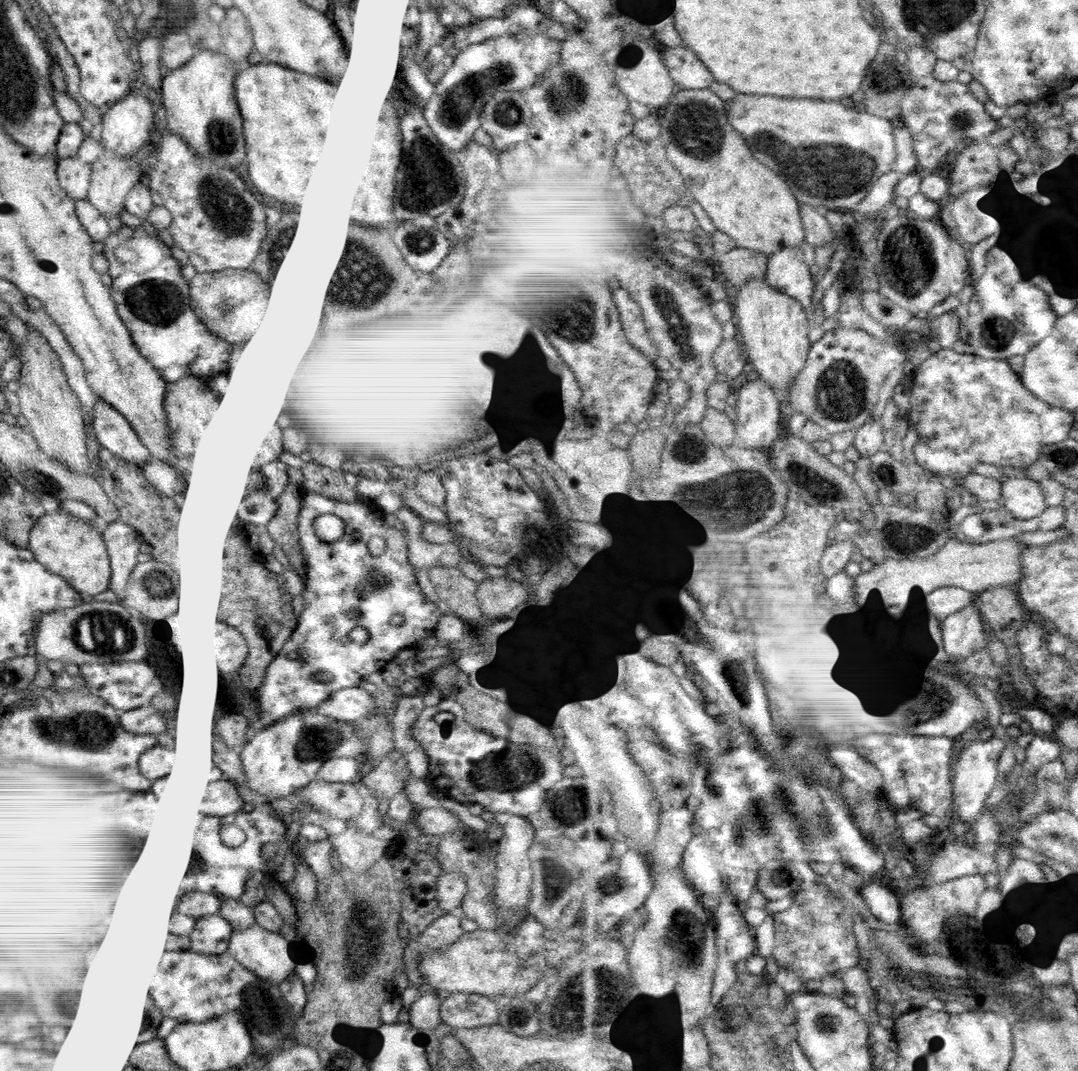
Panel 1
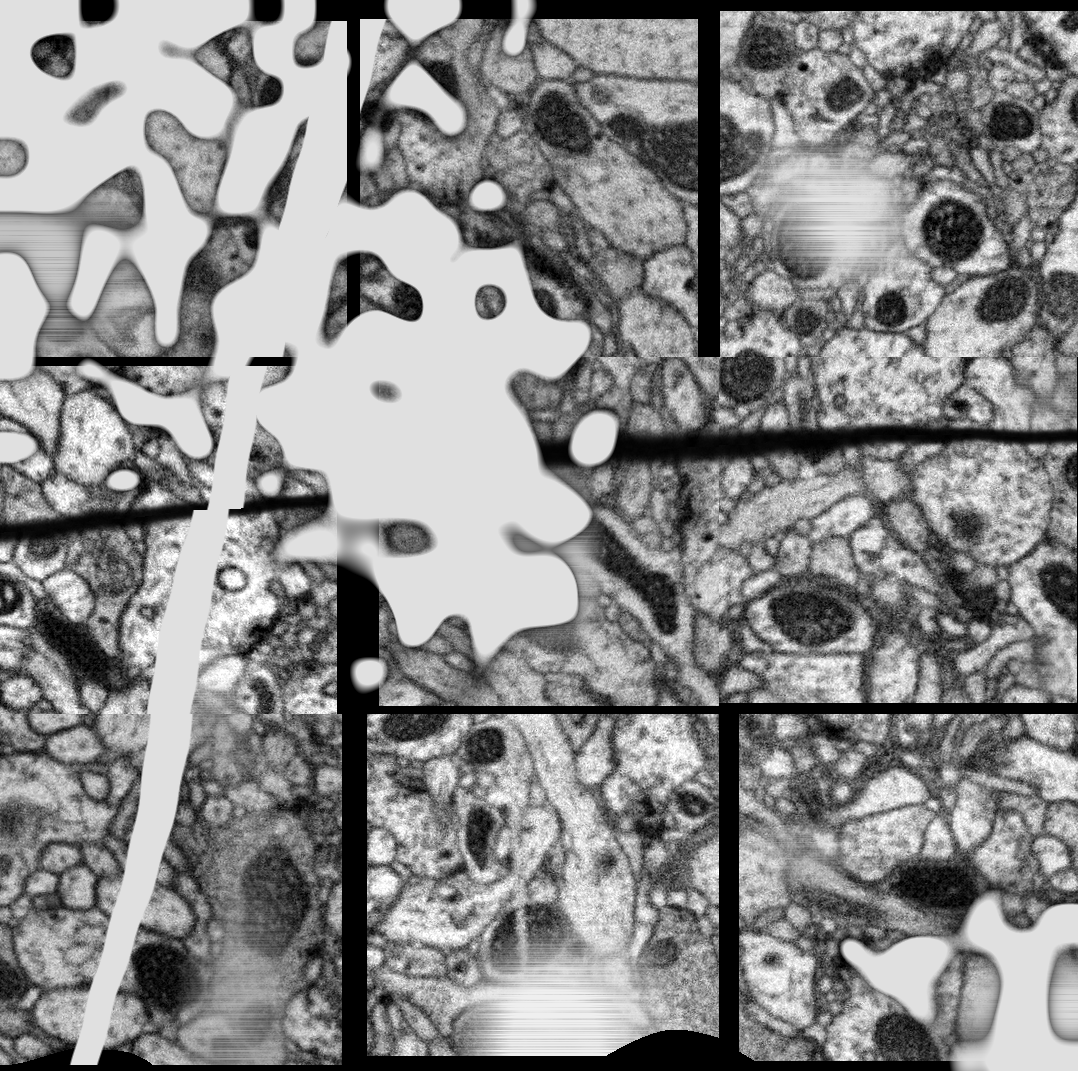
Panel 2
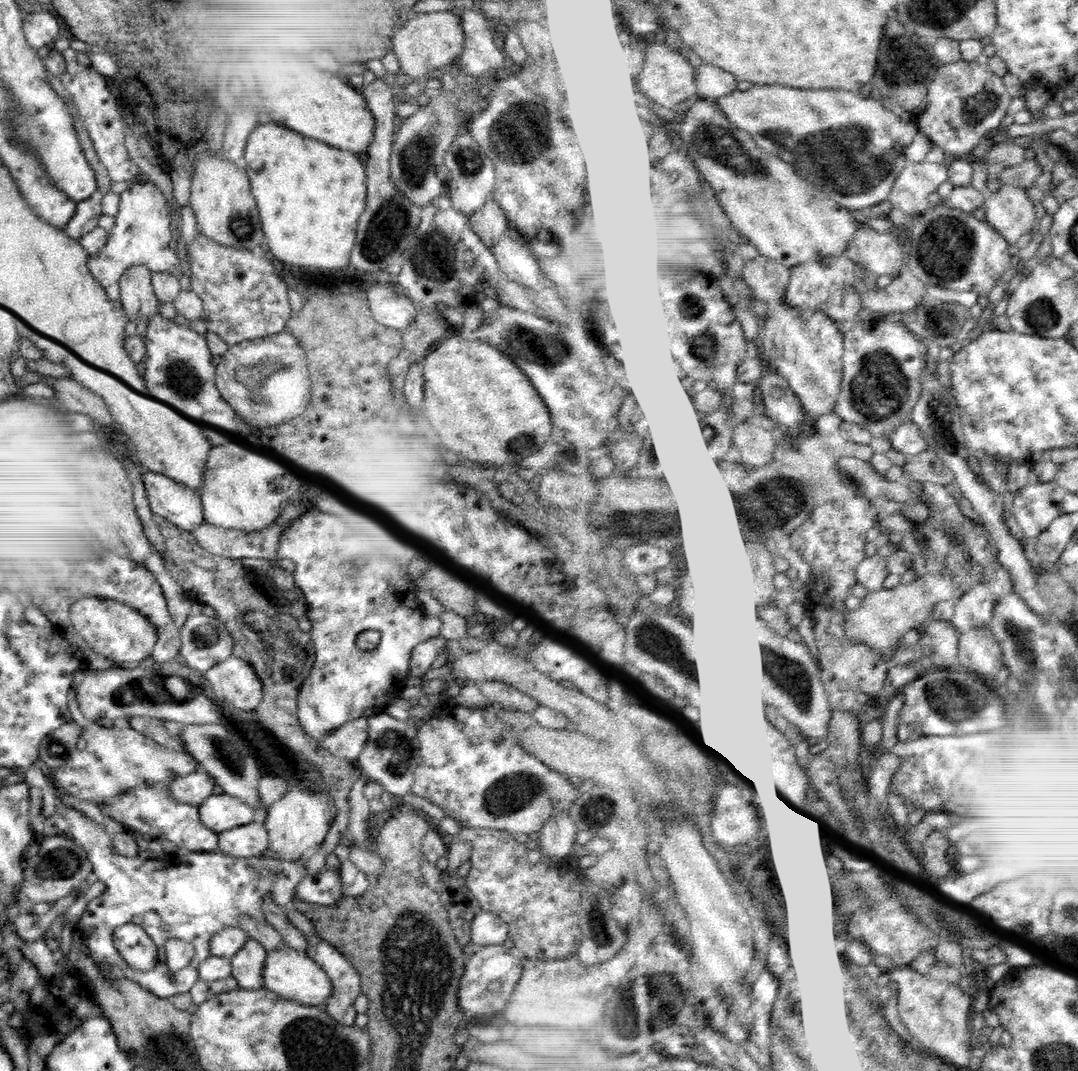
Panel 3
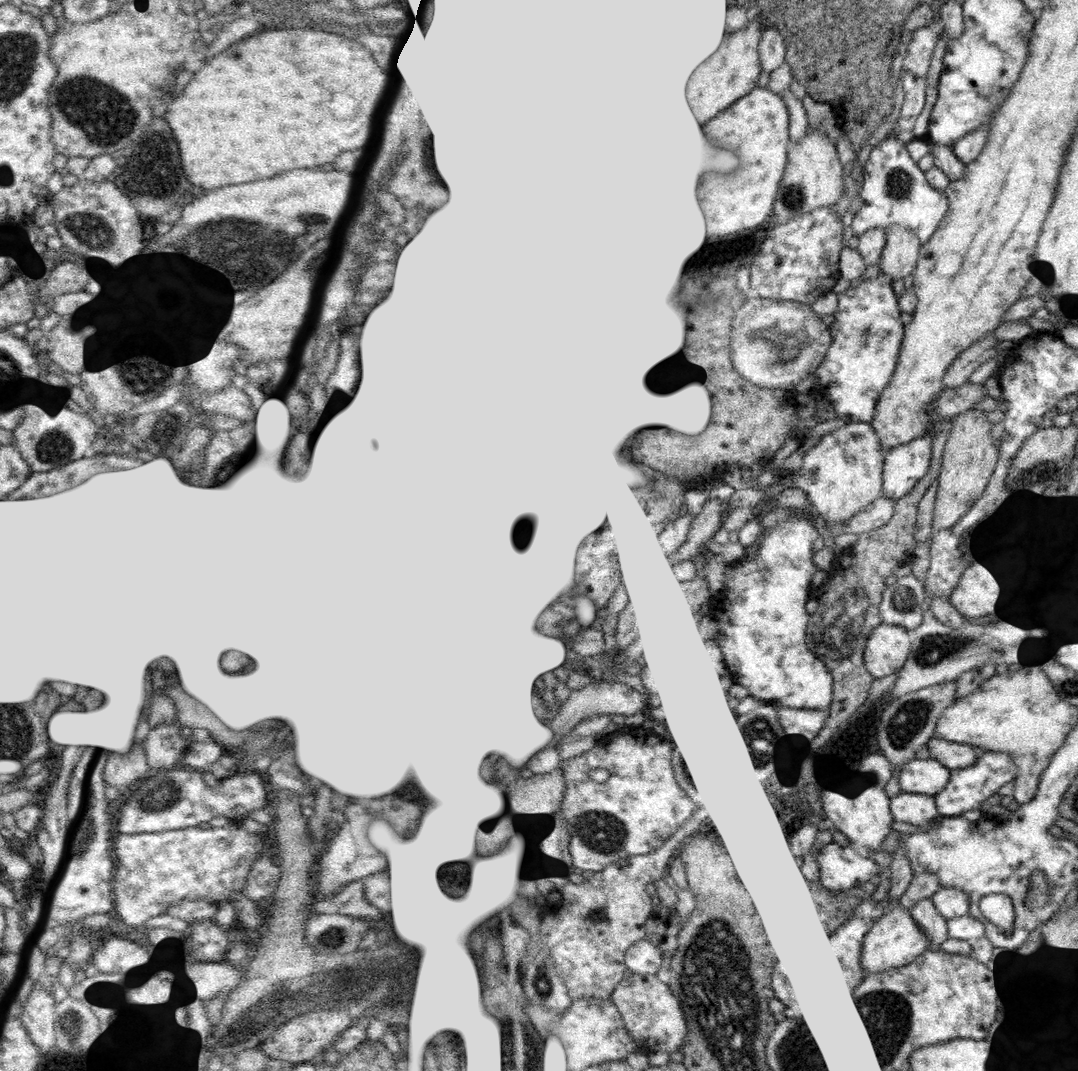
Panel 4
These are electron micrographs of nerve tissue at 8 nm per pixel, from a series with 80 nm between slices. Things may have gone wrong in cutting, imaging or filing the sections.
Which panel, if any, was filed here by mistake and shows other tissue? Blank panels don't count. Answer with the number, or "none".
none

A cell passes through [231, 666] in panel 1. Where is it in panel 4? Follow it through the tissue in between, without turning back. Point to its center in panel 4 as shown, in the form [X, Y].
[888, 646]

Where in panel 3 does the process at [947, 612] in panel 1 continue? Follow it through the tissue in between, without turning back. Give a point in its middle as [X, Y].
[975, 609]

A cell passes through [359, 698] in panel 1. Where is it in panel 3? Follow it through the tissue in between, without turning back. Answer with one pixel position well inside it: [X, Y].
[346, 741]

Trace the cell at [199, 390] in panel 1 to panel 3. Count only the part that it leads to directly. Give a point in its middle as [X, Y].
[242, 488]

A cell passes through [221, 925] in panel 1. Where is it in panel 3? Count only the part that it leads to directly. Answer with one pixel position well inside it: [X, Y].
[247, 964]

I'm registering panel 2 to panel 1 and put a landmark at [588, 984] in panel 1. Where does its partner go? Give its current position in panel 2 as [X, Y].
[520, 925]

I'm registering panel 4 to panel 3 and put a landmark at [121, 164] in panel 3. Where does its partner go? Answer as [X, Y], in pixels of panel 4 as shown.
[901, 112]

